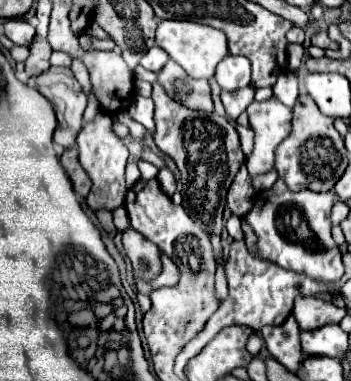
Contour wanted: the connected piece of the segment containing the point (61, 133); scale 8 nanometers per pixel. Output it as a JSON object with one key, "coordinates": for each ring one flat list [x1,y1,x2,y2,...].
{"coordinates":[[50,68,44,74,28,80,40,94,44,94,58,118,54,142,62,148,72,148,82,130,82,114,86,108,86,94,70,68]]}

